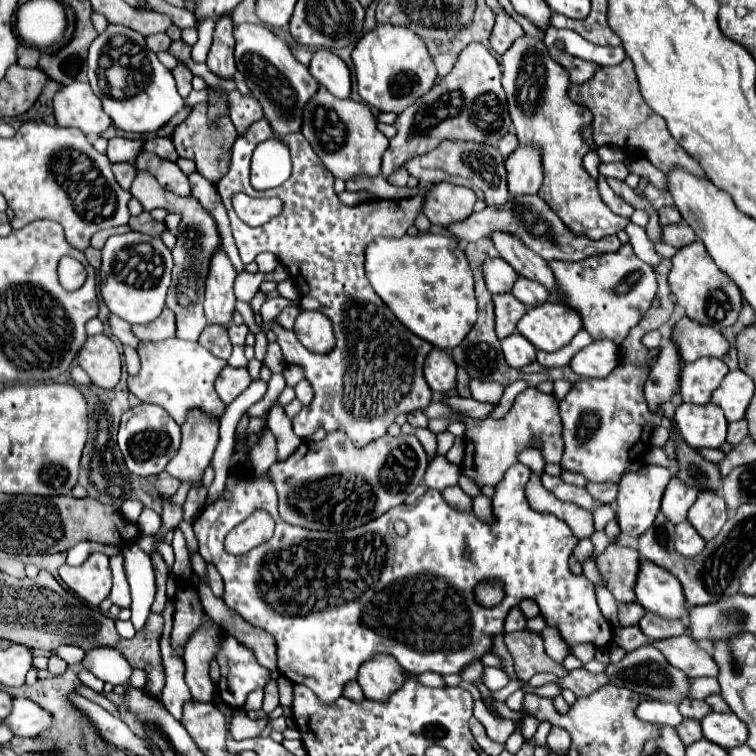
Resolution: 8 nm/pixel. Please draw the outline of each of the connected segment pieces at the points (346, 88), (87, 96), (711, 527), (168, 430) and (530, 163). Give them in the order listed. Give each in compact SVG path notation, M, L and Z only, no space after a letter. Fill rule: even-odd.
M317 50L309 64L309 72L319 84L323 84L337 98L349 98L351 72L347 64L331 50Z
M75 80L75 82L63 86L53 98L53 110L55 110L55 120L59 126L75 126L75 128L83 130L83 134L89 138L101 136L111 126L111 118L103 112L101 100L93 94L93 90L87 82Z
M701 490L695 504L689 508L687 520L703 536L703 540L711 540L719 534L727 520L725 500L713 490Z
M139 404L135 408L129 408L123 414L119 434L117 434L119 450L123 452L127 468L139 476L161 474L167 462L177 454L179 438L181 438L179 424L161 406L155 404Z
M519 146L507 158L507 184L509 194L527 196L537 194L543 182L543 168L541 168L541 154L537 148L523 148Z

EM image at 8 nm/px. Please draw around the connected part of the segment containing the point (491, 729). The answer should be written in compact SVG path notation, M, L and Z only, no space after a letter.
M475 700L473 702L473 716L485 726L487 730L487 736L495 742L501 742L505 744L507 738L517 730L519 724L515 724L515 720L505 720L505 718L497 718L493 716L487 706L483 704L483 700Z

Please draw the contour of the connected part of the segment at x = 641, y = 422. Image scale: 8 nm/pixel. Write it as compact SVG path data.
M653 348L645 364L621 364L607 378L581 378L571 386L567 396L559 402L565 442L563 468L581 472L591 482L617 484L627 466L643 456L645 440L653 428L663 422L663 410L649 410L643 396L643 386L657 354L659 348Z

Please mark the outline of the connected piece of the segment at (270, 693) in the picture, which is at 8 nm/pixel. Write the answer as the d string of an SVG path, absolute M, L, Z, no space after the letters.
M275 670L275 672L269 672L269 680L267 680L267 686L265 686L265 695L263 700L263 712L265 714L271 714L273 708L279 704L279 692L277 692L277 678L281 674Z

